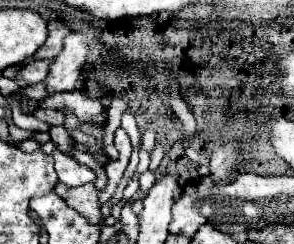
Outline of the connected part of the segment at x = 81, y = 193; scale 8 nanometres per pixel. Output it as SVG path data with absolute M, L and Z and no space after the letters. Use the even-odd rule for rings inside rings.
M57 184L55 192L59 194L59 198L73 208L75 212L79 212L81 216L85 216L89 220L89 224L97 224L101 222L101 212L99 212L99 204L97 204L97 188L95 184L83 184L77 188L69 188L65 184Z

